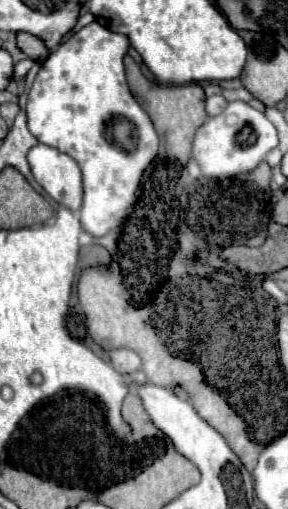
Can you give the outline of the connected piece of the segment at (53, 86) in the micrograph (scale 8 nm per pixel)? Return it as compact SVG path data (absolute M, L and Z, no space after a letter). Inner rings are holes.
M94 21L94 23L86 25L84 29L80 29L78 33L74 33L66 43L62 43L52 55L48 55L44 59L44 63L32 83L32 89L28 93L26 113L28 113L30 133L40 143L56 147L62 153L76 159L76 163L82 169L84 201L82 201L82 209L80 209L80 223L82 223L82 229L94 237L106 235L108 231L112 231L114 227L118 227L118 223L122 223L126 219L128 209L136 201L136 191L140 187L142 175L148 169L148 165L154 161L154 157L158 155L158 135L154 131L154 125L152 125L150 117L146 115L146 111L132 97L128 83L126 83L122 59L124 59L128 47L130 47L130 41L126 39L126 35L114 33ZM116 117L130 121L136 129L136 147L130 151L124 149L122 145L114 143L106 133L106 123Z

